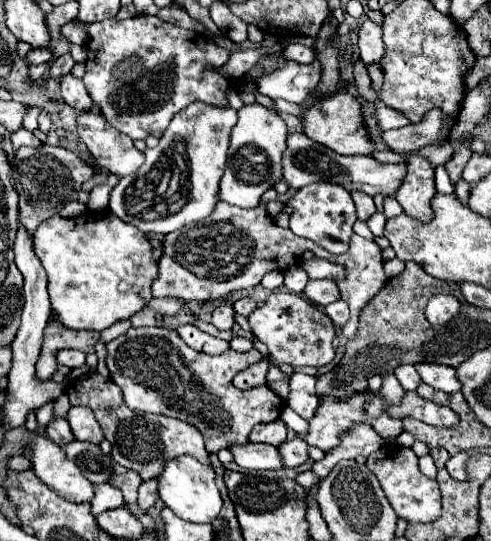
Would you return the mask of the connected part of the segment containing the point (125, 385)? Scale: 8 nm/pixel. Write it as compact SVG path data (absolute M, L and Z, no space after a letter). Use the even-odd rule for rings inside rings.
M160 326L130 328L124 336L108 342L106 350L110 378L120 386L124 402L132 410L164 414L194 424L204 436L208 454L218 454L218 450L230 444L246 444L256 424L274 422L282 412L284 402L270 388L264 386L242 392L232 384L232 378L242 368L264 358L256 348L244 354L234 350L216 356L204 354L186 346L174 330Z

